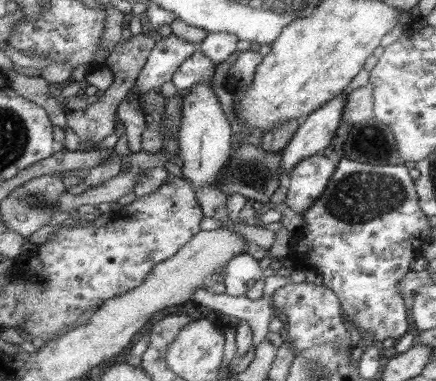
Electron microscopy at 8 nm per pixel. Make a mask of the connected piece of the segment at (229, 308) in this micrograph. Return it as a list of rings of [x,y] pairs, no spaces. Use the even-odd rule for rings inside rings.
[[[277,274],[264,278],[264,281],[262,298],[258,300],[252,300],[244,295],[229,295],[226,292],[214,294],[208,292],[206,288],[200,288],[196,290],[193,301],[200,306],[212,308],[220,315],[224,314],[233,322],[240,320],[248,322],[253,332],[253,344],[256,346],[264,341],[268,334],[268,324],[273,313],[270,308],[271,296],[278,288],[292,282],[288,276]]]

